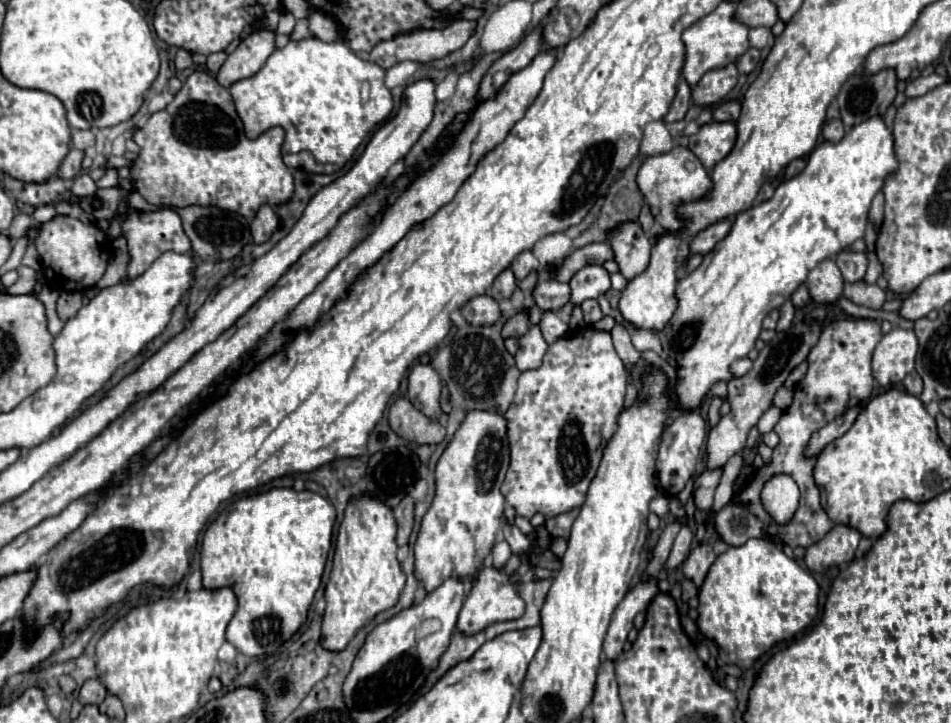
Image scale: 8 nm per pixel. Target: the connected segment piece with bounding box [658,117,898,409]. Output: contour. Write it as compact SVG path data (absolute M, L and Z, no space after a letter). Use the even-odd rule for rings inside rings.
M870 117L868 121L854 125L840 143L820 143L810 153L804 171L794 179L782 181L772 199L736 215L728 237L704 257L696 271L680 279L676 289L678 309L664 331L658 333L664 351L676 357L680 365L676 395L682 407L698 407L712 383L732 379L728 369L730 363L748 355L762 331L762 319L766 313L778 309L786 299L790 299L794 289L806 281L810 269L814 269L820 261L834 257L856 239L864 239L870 201L884 187L884 181L896 173L896 169L898 161L892 131L882 117Z

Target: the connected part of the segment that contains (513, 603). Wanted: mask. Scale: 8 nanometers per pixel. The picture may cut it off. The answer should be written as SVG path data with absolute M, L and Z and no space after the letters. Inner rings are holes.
M488 565L476 575L476 579L474 579L470 591L468 591L468 597L462 605L462 611L458 615L456 629L466 633L466 635L472 635L472 633L478 633L478 631L486 629L492 623L518 619L522 613L524 613L524 601L518 597L516 585L512 585L508 581L508 575L504 575L498 569L494 569L492 565Z

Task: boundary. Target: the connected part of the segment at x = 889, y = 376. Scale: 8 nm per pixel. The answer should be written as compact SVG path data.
M894 327L882 337L874 349L872 373L882 387L898 385L902 379L914 371L914 361L918 353L918 337L912 329Z

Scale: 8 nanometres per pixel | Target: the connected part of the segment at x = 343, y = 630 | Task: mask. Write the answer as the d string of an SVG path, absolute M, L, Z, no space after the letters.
M364 493L350 499L338 531L334 565L324 593L326 611L322 621L322 647L330 651L344 649L368 619L398 603L406 575L396 557L396 531L398 525L394 513L384 501Z

